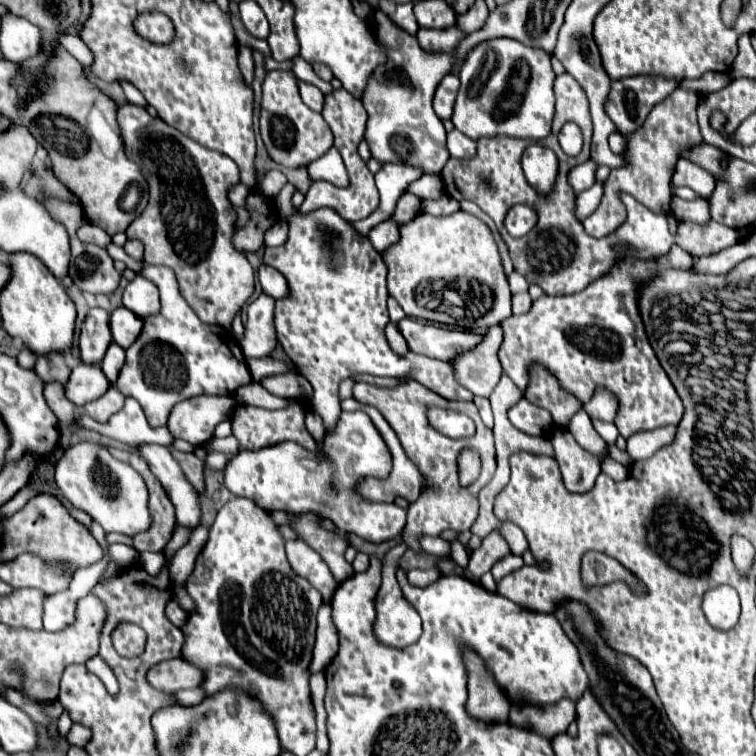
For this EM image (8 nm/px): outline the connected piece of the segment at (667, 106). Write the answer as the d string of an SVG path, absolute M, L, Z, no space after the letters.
M675 89L669 99L653 107L653 111L649 113L641 129L627 135L627 151L623 153L625 165L621 169L611 169L609 179L603 183L605 193L599 207L591 213L591 217L583 221L585 231L589 233L591 229L589 219L599 219L599 213L605 213L601 215L605 219L609 213L609 207L621 207L621 201L619 201L621 191L631 193L641 203L647 203L651 211L667 213L669 211L669 181L671 181L675 163L679 159L679 149L693 143L701 143L701 141L703 139L701 139L697 121L697 95L691 91Z

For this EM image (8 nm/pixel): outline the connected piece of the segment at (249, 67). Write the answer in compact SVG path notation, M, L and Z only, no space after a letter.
M239 45L239 69L247 83L253 83L255 65L253 65L253 49L247 45Z

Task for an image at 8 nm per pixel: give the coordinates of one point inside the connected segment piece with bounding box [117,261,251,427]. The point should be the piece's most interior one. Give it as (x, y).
(175, 357)

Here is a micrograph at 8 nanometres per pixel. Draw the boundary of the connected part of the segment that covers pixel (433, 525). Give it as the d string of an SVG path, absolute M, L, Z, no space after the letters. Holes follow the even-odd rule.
M409 381L405 385L399 385L399 387L375 387L375 385L369 385L369 383L357 383L353 387L353 397L363 403L363 405L371 405L375 409L379 409L379 413L387 419L387 423L393 427L393 431L397 433L401 445L403 445L403 451L405 455L417 465L419 473L423 475L425 479L425 487L421 489L421 495L419 495L419 505L417 501L413 505L409 505L409 521L403 529L403 541L409 545L409 549L413 549L415 553L425 553L421 549L421 543L419 543L419 537L421 535L441 535L445 529L455 529L455 531L467 531L471 529L471 525L475 523L477 519L477 493L481 487L487 485L487 481L493 477L495 473L495 443L493 443L493 429L489 429L481 417L479 417L479 411L475 407L473 401L449 401L445 397L439 397L435 393L433 401L429 399L429 389L423 387L421 383L417 381ZM429 407L443 407L443 409L453 409L453 411L459 411L459 413L465 413L469 415L475 425L477 425L477 433L473 437L465 437L459 439L453 439L447 437L447 435L441 435L437 429L431 427L429 419L427 419L427 409ZM465 447L473 447L481 453L481 475L479 479L469 485L469 487L461 487L459 485L458 466L457 459L461 449Z

